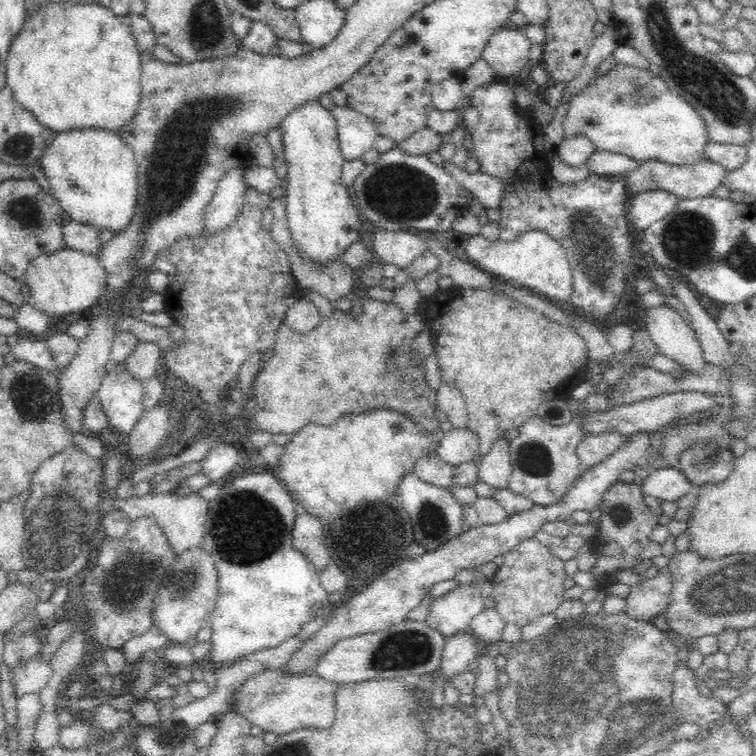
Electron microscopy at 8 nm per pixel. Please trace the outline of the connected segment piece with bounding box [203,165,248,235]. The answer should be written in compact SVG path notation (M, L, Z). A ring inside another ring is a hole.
M246 165L232 168L220 182L210 201L203 234L212 234L214 230L222 230L240 214L245 192L248 189L243 172Z

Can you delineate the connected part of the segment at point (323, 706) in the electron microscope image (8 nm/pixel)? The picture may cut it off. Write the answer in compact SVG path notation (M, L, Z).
M270 669L261 675L258 675L255 679L252 679L235 697L233 700L232 707L235 705L237 709L251 722L254 726L260 726L265 733L272 732L272 734L276 735L276 738L293 733L295 730L300 729L316 729L316 730L330 730L332 725L334 724L334 719L336 716L336 701L337 701L337 690L339 689L339 684L336 682L332 682L330 680L326 680L324 678L320 678L320 676L316 674L312 674L310 676L302 676L302 675L286 675L286 673L282 673L281 669Z

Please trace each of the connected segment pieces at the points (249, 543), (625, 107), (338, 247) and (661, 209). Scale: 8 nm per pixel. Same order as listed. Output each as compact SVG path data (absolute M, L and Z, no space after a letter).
M274 469L239 475L221 488L220 496L209 502L210 512L201 543L201 548L214 560L219 575L217 603L210 624L212 649L208 653L214 668L218 669L282 646L290 638L298 637L304 624L322 618L334 607L330 593L321 588L318 570L293 548L291 531L297 504L276 478Z
M624 65L614 66L576 95L565 116L563 129L565 136L587 136L594 143L595 151L622 154L636 163L656 161L669 166L694 166L708 160L707 146L711 143L704 117L686 99L670 91L664 80L653 72Z
M319 99L308 102L293 110L282 120L279 126L282 135L283 158L288 176L286 178L285 213L291 237L296 241L297 249L306 258L321 264L339 260L350 244L360 240L361 215L354 206L348 187L342 182L344 156L337 141L337 126L333 114L322 106Z
M650 191L634 196L632 208L627 212L628 222L645 231L651 224L666 218L680 202L675 194L666 191Z

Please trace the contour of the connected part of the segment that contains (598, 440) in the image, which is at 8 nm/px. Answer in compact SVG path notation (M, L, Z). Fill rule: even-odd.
M614 431L584 437L576 446L576 455L578 455L582 471L602 462L606 456L610 456L614 450L618 450L618 446L622 446L622 442L626 442L626 440L628 437L614 433Z

